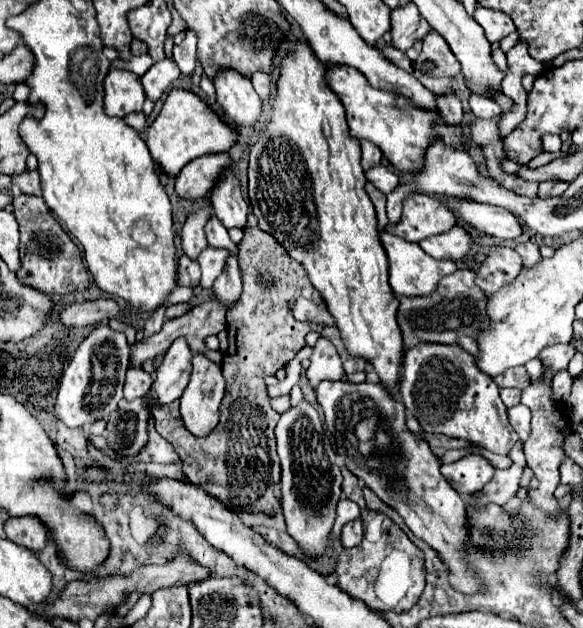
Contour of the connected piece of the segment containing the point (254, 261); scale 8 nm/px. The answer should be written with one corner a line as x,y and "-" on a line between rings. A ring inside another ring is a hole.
250,213
248,216
247,226
244,229
243,240
239,244
239,266
243,272
243,294
237,300
237,304
227,312
227,336
229,336
229,348
223,356
223,374
227,380
227,390
223,396
223,404
221,404
221,420
217,424
217,428
213,428
213,432
205,438
197,438
193,436
185,424
181,424
181,416
179,416
179,400
171,402
171,404
155,404
151,408
151,416
155,420
155,428
157,432
173,444
173,448
177,450
181,462
183,462
183,472
187,476
189,482
199,484
203,490
207,490
211,496
219,498
229,510
235,512
265,512
265,514
277,514
281,510
279,506
279,498
275,494
275,486
279,482
279,460
277,460
277,446
275,446
275,426
279,420
279,414
271,408
271,396
267,394
267,384
265,378
267,376
275,376
275,372
279,368
283,368
291,358
295,358
295,354
305,346
305,334
311,330
317,330
321,336
329,338
337,352
341,354
343,360
343,368
347,374
353,372
361,372
367,368
367,364
363,364
363,360
353,358
345,352
343,342
339,338
339,330
335,326
325,326
325,324
313,324
313,322
299,322
295,320
295,316
291,314
289,302
297,300
297,298
309,298
315,304
323,302
321,294
313,288
313,284
307,280
305,270
299,262
291,260
289,254
285,252
285,248
267,232
259,230
257,218
-
261,272
265,276
273,276
275,278
275,288
271,292
261,292
255,286
255,274

